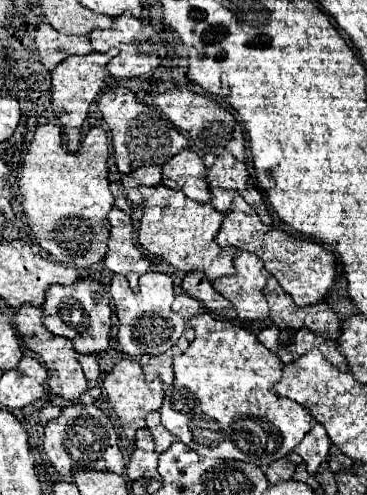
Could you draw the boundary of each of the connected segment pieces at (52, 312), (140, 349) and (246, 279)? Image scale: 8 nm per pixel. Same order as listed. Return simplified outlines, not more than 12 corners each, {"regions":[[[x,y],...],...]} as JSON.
{"regions":[[[97,281],[53,285],[45,327],[79,355],[111,341],[109,293]],[[115,275],[117,339],[131,357],[161,355],[183,335],[173,279]],[[235,257],[233,277],[213,287],[233,303],[239,319],[267,319],[265,267]]]}

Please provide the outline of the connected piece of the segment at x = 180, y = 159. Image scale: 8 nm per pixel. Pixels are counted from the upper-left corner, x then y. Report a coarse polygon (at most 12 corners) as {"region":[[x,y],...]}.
{"region":[[191,149],[163,165],[163,185],[211,199],[207,167]]}

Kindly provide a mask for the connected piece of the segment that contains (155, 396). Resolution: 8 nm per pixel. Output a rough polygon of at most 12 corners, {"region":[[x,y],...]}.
{"region":[[137,359],[119,361],[103,379],[125,435],[159,411],[163,383],[147,383]]}

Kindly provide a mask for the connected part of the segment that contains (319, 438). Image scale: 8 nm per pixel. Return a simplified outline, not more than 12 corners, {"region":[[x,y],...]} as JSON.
{"region":[[315,423],[295,453],[307,463],[309,475],[327,461],[331,441]]}

